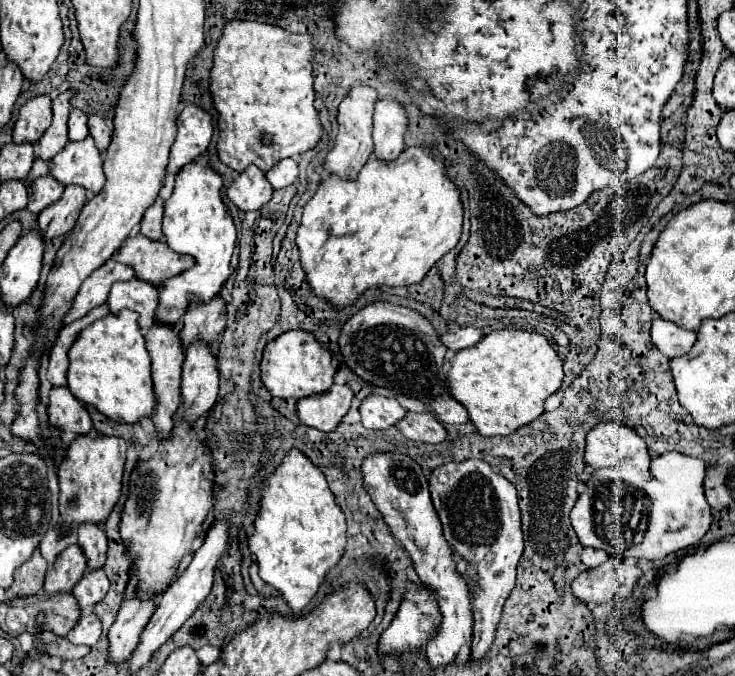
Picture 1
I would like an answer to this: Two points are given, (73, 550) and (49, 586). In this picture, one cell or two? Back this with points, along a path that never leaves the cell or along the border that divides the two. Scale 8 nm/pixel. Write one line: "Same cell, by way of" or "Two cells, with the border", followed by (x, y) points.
Same cell, by way of (60, 576)

